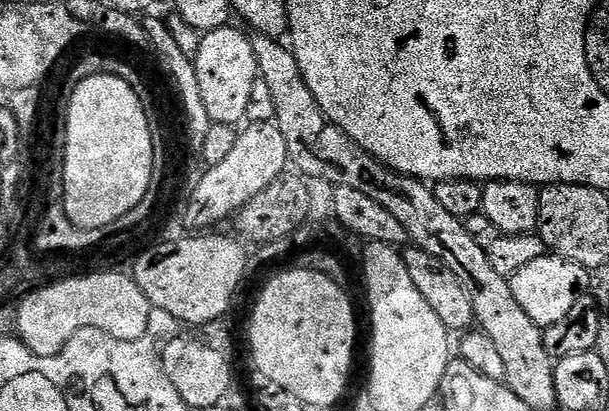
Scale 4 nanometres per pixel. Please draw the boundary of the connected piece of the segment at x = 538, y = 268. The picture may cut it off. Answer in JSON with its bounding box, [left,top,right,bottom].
[510,252,590,327]

